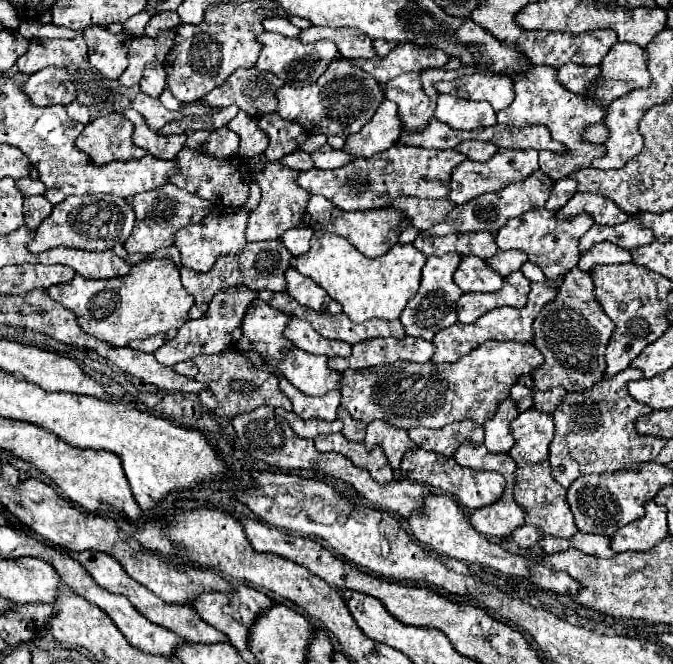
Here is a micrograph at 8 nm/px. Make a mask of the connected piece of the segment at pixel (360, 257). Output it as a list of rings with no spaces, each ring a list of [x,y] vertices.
[[[314,232],[310,240],[310,250],[302,256],[296,258],[296,268],[310,276],[318,286],[322,286],[330,298],[334,298],[340,306],[342,312],[352,320],[352,322],[364,322],[370,318],[382,318],[382,320],[398,320],[406,302],[416,294],[420,286],[420,272],[426,262],[426,256],[420,254],[412,244],[394,244],[384,256],[380,258],[366,258],[362,252],[358,252],[352,244],[348,244],[342,236],[330,234],[330,232]]]

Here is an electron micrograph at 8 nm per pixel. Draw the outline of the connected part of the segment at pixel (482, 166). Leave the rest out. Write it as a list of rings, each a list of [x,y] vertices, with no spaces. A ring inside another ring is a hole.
[[[500,150],[488,162],[472,162],[464,160],[452,170],[450,178],[450,194],[448,200],[454,204],[464,204],[484,192],[496,192],[506,184],[524,180],[532,170],[538,170],[538,152],[536,150]]]

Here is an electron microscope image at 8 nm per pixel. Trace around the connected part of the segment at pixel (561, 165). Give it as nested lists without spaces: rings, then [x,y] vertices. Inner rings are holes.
[[[532,66],[528,78],[514,78],[514,90],[516,98],[508,108],[498,112],[498,122],[516,128],[524,128],[526,124],[544,124],[552,132],[552,138],[558,138],[570,150],[566,156],[540,152],[540,170],[544,170],[544,174],[548,174],[552,180],[560,180],[574,170],[588,168],[594,158],[600,158],[606,152],[604,144],[584,140],[584,130],[590,124],[602,122],[606,118],[606,108],[594,102],[592,98],[572,94],[566,86],[558,82],[556,70],[552,66]]]

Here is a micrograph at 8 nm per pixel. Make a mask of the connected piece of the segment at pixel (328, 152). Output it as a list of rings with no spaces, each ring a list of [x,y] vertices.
[[[324,144],[324,148],[320,148],[320,150],[316,150],[312,154],[312,158],[314,158],[314,166],[320,168],[320,170],[340,168],[340,166],[346,166],[346,164],[350,164],[350,162],[356,160],[354,154],[348,154],[344,150],[334,150],[328,144]]]

